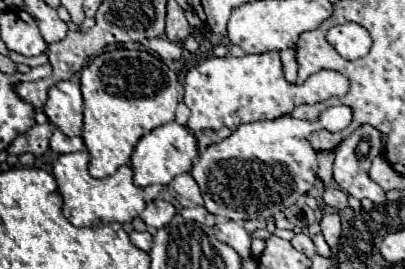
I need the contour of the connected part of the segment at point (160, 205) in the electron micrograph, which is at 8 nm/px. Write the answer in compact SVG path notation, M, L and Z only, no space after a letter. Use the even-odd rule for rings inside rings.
M161 198L157 200L151 200L147 204L147 208L143 210L141 214L141 220L147 224L147 226L153 226L153 228L163 228L171 222L171 218L177 214L175 206L171 202L165 202Z

